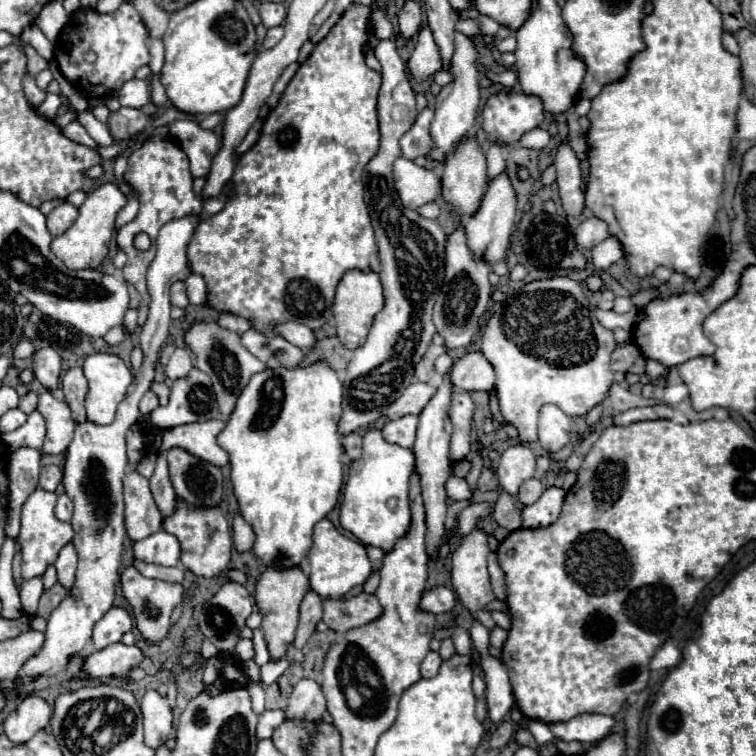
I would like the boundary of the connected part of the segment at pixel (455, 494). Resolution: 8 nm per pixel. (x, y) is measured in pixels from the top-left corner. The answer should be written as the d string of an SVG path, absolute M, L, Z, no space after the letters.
M450 476L445 484L445 491L447 496L455 501L471 497L469 485L467 485L467 481L464 478Z

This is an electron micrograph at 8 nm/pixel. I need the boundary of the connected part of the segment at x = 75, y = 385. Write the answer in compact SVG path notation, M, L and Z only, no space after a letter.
M81 367L69 369L61 381L61 387L65 391L65 401L69 403L71 411L73 411L73 421L75 423L85 423L87 415L85 415L85 397L89 393L87 387L87 379L81 371Z

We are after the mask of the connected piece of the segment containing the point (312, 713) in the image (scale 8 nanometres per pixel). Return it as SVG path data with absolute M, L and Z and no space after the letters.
M301 679L297 685L293 685L293 693L287 705L287 719L293 717L293 719L317 721L321 719L323 711L325 711L325 697L317 681Z

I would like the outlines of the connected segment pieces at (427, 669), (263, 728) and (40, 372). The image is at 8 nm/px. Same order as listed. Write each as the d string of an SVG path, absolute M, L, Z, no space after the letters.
M429 651L429 655L423 659L421 663L421 677L435 677L435 673L439 671L439 665L441 665L441 657L439 653L435 651Z
M283 709L261 713L259 715L259 723L257 723L257 739L271 739L273 731L283 723L283 719L285 719L285 711Z
M45 347L33 353L33 373L49 391L57 389L59 367L61 367L61 357L53 347Z

